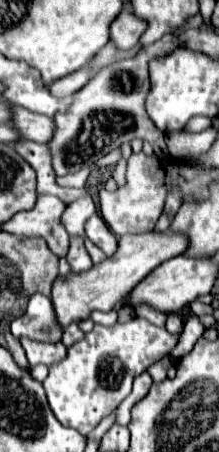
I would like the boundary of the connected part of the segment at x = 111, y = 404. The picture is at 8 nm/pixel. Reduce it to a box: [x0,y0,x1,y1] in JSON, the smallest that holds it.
[43,317,179,435]

